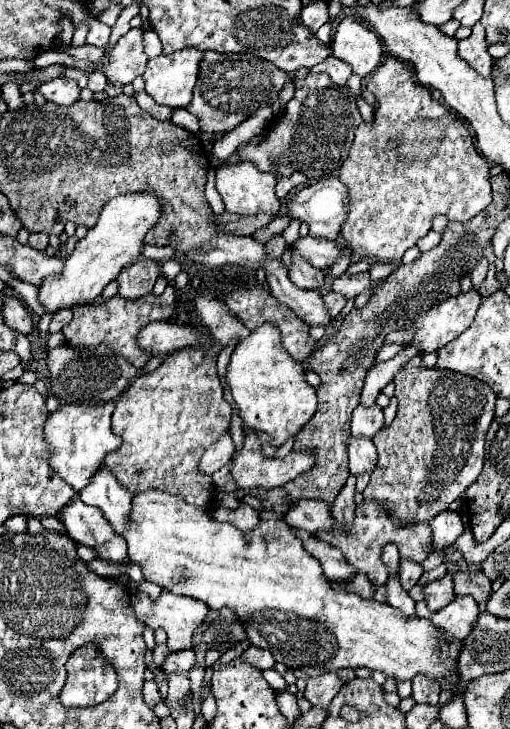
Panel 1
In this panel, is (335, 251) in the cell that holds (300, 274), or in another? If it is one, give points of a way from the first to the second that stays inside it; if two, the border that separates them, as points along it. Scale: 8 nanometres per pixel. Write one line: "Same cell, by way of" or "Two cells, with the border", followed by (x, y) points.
Two cells, with the border (292, 253), (299, 253), (307, 262), (309, 262), (309, 264), (312, 264), (315, 268), (324, 270), (326, 272)

